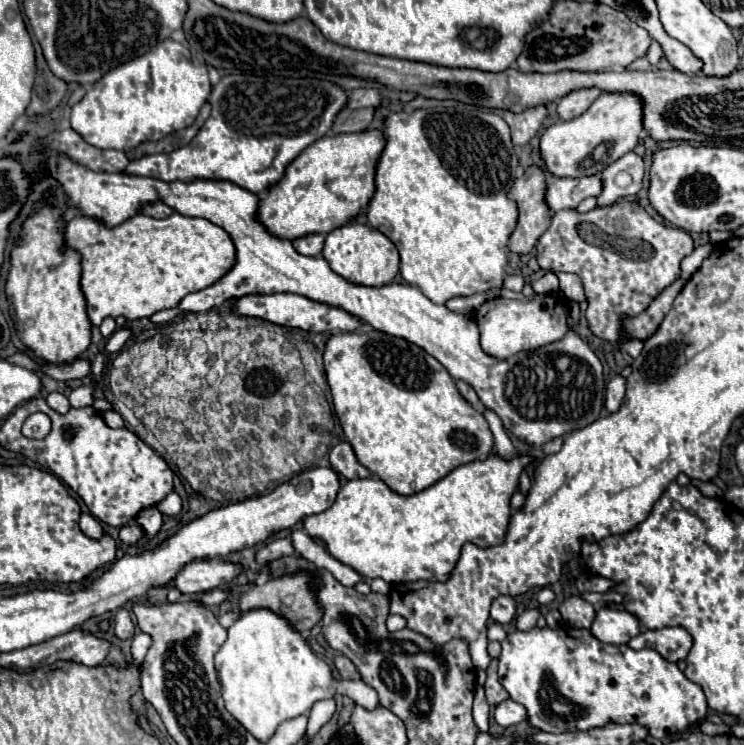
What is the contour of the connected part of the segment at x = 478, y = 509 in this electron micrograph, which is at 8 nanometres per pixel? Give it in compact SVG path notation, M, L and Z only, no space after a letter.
M490 456L484 462L470 462L454 468L448 476L422 490L420 494L400 496L392 492L380 478L356 478L348 480L336 502L314 516L302 520L304 530L324 542L326 550L342 564L354 568L364 578L382 578L384 582L408 582L408 580L444 580L452 572L460 558L464 542L474 542L482 548L496 546L504 540L510 518L510 496L518 490L518 476L530 458L514 458L510 462L500 456Z

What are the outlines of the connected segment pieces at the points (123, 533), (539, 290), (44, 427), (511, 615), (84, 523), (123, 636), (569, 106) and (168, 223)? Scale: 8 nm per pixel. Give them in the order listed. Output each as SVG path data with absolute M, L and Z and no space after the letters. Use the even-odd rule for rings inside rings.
M126 524L120 528L120 540L124 544L136 544L140 538L144 536L144 530L138 526L138 524Z
M546 274L544 278L534 280L532 288L536 294L550 294L550 292L558 290L558 278L556 278L556 274Z
M34 412L26 418L24 426L22 426L22 434L26 438L36 438L36 440L42 440L50 434L52 430L52 424L50 424L50 418L42 412Z
M508 596L496 598L496 602L492 602L490 616L498 624L510 624L516 618L516 602L514 602L514 598L508 598Z
M82 514L82 518L80 518L80 528L82 528L82 532L88 536L88 538L92 538L92 540L98 540L98 538L102 538L106 532L104 532L104 528L100 526L100 522L96 520L96 518L92 518L90 514Z
M120 608L114 618L114 632L118 640L130 640L134 636L134 624L130 620L130 614L124 608Z
M588 88L588 90L576 90L572 94L566 94L564 98L558 100L558 116L562 120L572 120L580 114L584 114L590 104L600 96L602 92L596 88Z
M174 212L164 220L146 214L136 214L116 228L104 228L94 218L76 216L64 228L64 250L76 250L82 256L80 288L88 302L88 318L100 326L104 318L124 316L126 320L150 318L154 312L176 306L186 294L198 292L220 280L234 264L234 244L230 236L216 224L204 218L190 218Z

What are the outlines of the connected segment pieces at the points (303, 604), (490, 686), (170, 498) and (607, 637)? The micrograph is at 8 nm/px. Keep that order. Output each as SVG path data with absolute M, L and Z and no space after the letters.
M294 574L292 578L272 578L264 586L252 586L250 592L244 592L238 598L236 606L238 606L240 612L250 612L250 610L256 610L256 608L272 610L274 614L286 618L288 624L296 632L306 636L312 630L312 626L320 622L320 606L312 598L312 592L308 590L308 582L310 582L310 574Z
M496 660L490 662L488 670L486 670L488 678L486 678L486 684L484 684L484 690L486 690L486 700L490 706L496 706L500 704L502 700L508 698L508 692L502 688L502 684L498 682L498 674L496 674Z
M170 492L162 502L158 502L158 510L168 516L176 516L180 512L180 508L182 508L182 502L176 492Z
M598 608L590 630L600 642L620 646L640 634L640 620L628 610Z

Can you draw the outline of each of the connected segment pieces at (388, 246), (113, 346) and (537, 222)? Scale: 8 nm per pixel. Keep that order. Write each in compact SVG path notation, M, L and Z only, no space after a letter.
M346 224L332 230L326 236L322 256L330 264L330 268L344 280L358 286L370 286L370 288L392 284L394 276L398 274L398 264L400 264L396 246L384 234L368 228L366 224Z
M129 327L118 329L111 337L108 338L105 344L105 351L109 353L117 353L125 345L131 337L131 329Z
M530 166L524 176L514 182L508 198L518 204L520 214L508 248L514 254L526 256L550 226L548 206L544 206L544 172L538 166Z

